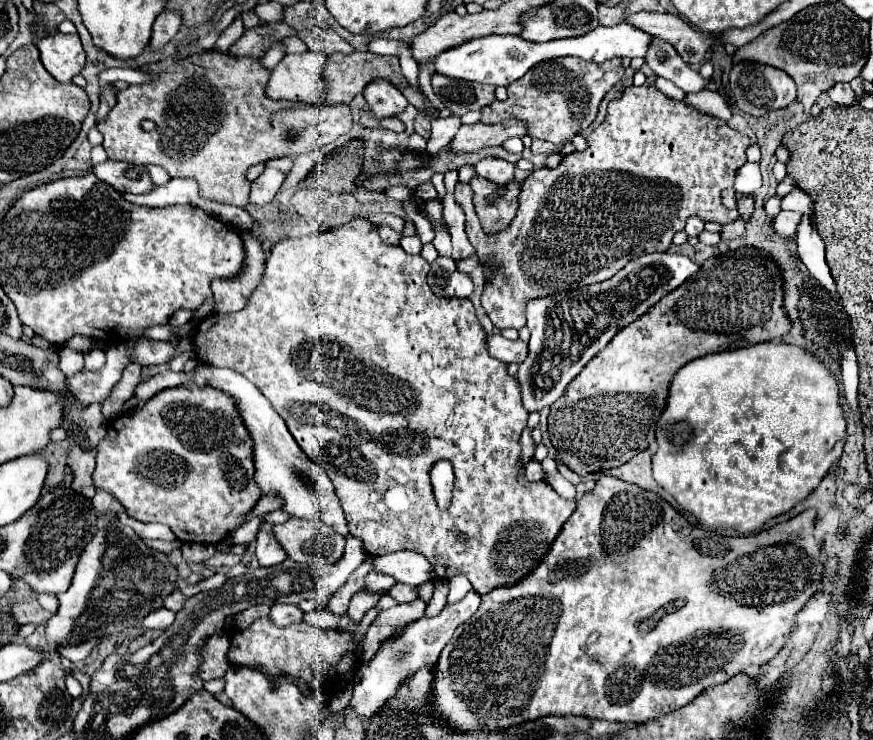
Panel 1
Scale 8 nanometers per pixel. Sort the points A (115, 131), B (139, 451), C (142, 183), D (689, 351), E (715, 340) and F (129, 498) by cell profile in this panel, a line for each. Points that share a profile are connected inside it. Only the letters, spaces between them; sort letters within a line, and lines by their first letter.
A
B F
C
D E

